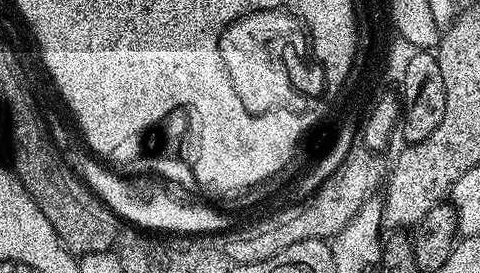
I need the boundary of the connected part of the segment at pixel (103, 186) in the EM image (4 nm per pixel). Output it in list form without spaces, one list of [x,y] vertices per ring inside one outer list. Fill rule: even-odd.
[[[87,156],[87,159],[77,166],[78,173],[124,223],[132,222],[135,226],[144,226],[147,229],[144,231],[162,232],[167,236],[172,234],[211,236],[216,233],[215,222],[219,222],[219,218],[215,218],[211,210],[191,210],[191,206],[176,206],[171,199],[167,198],[163,186],[154,181],[153,183],[139,182],[135,186],[135,191],[131,191],[131,186],[125,179],[118,178],[115,174],[106,174],[98,164],[100,165],[94,157]]]

